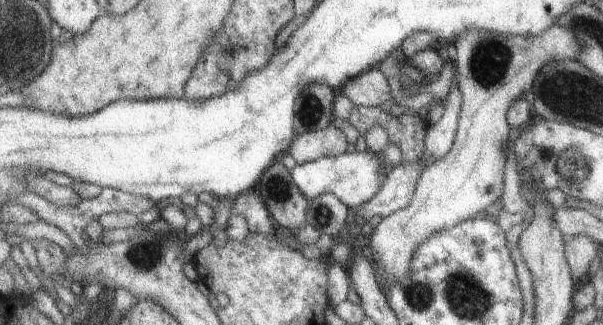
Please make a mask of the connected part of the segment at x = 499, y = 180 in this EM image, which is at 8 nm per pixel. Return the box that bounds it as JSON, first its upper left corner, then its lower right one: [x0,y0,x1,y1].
[370,25,584,284]

